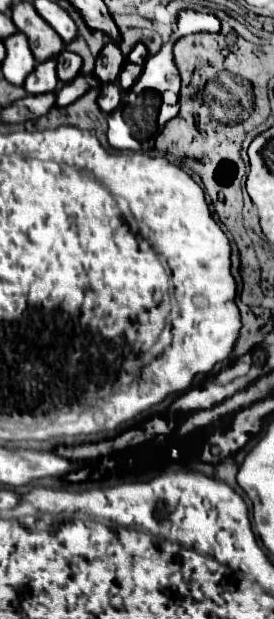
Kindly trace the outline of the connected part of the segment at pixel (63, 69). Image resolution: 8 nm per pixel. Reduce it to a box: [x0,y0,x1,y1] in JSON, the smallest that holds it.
[56,52,82,82]

